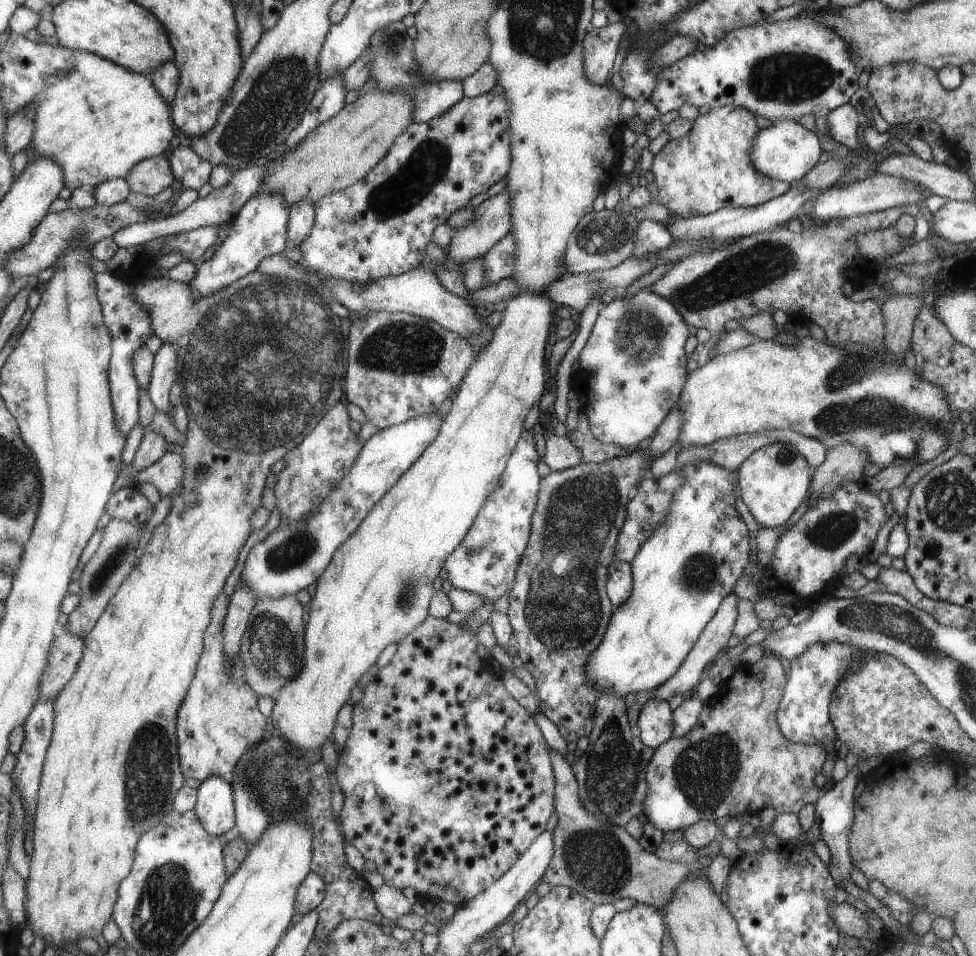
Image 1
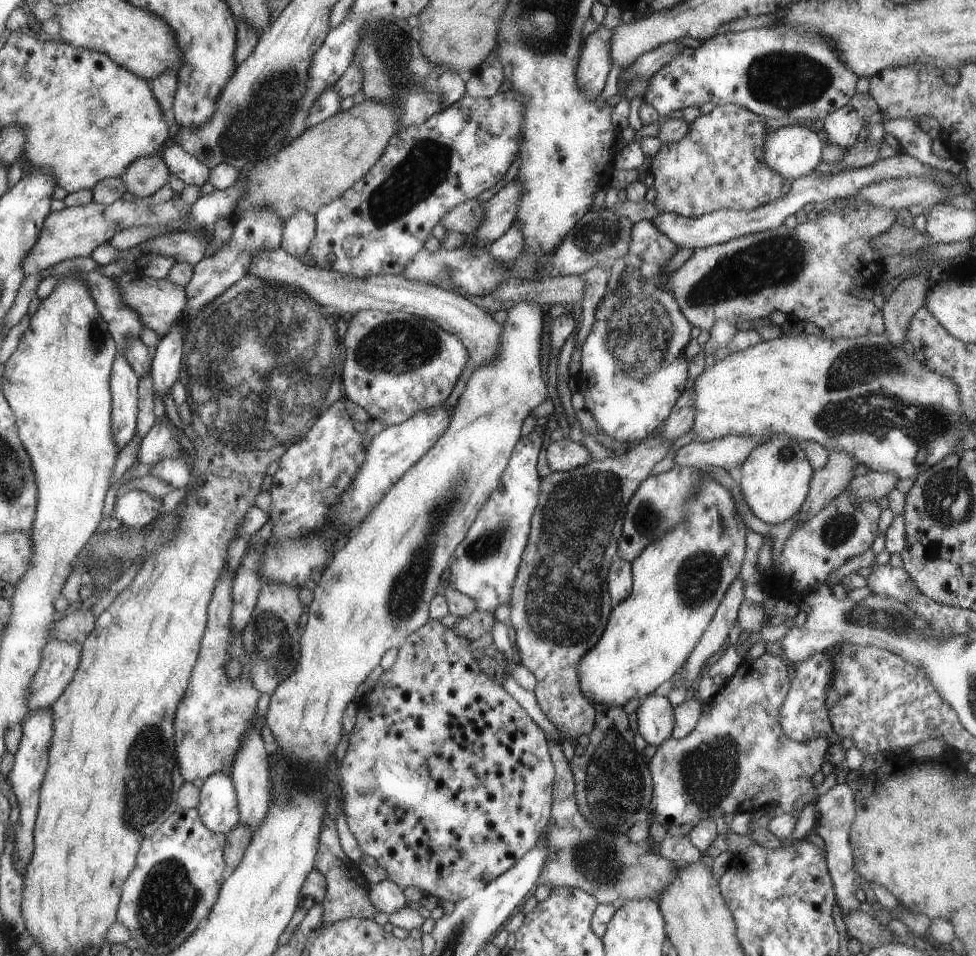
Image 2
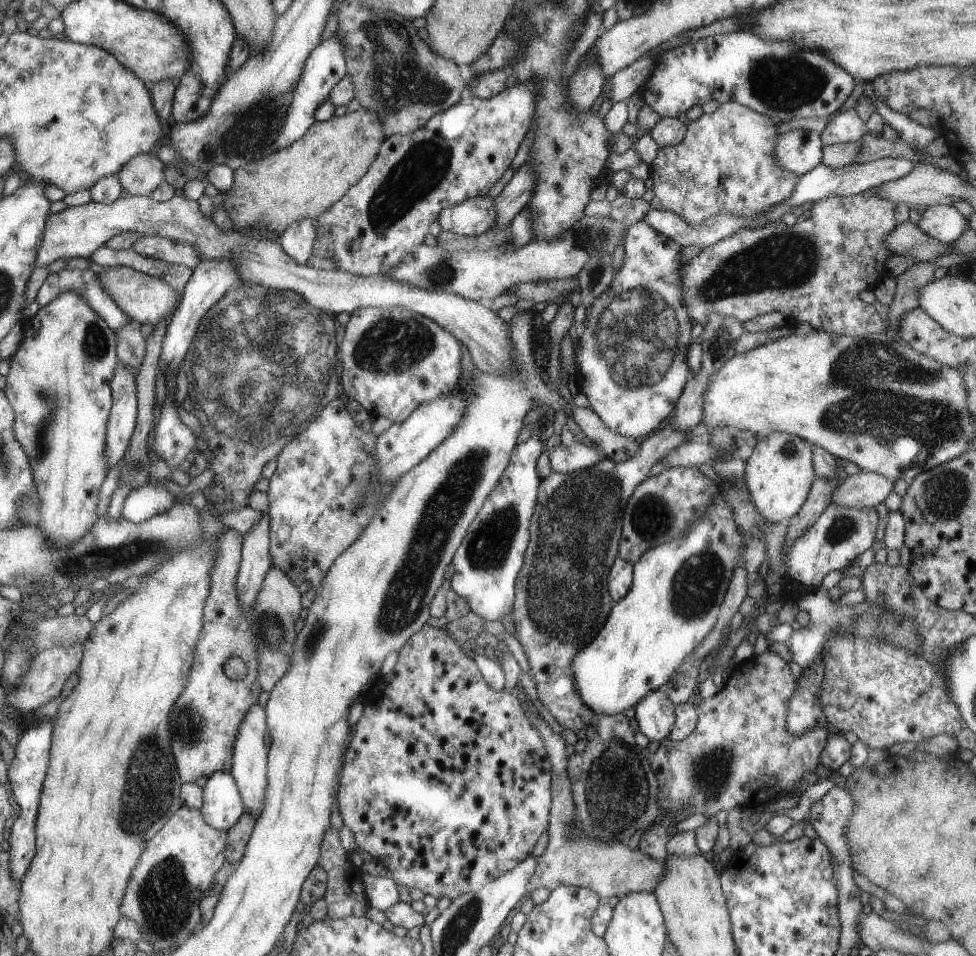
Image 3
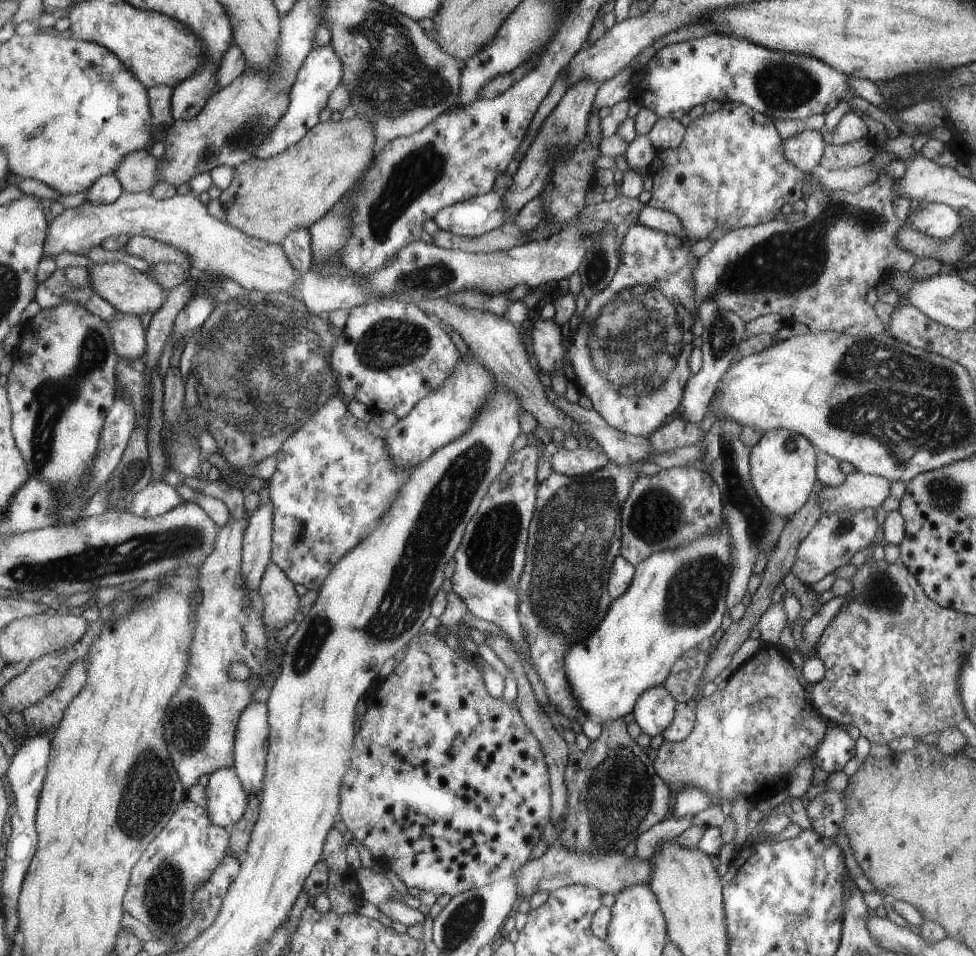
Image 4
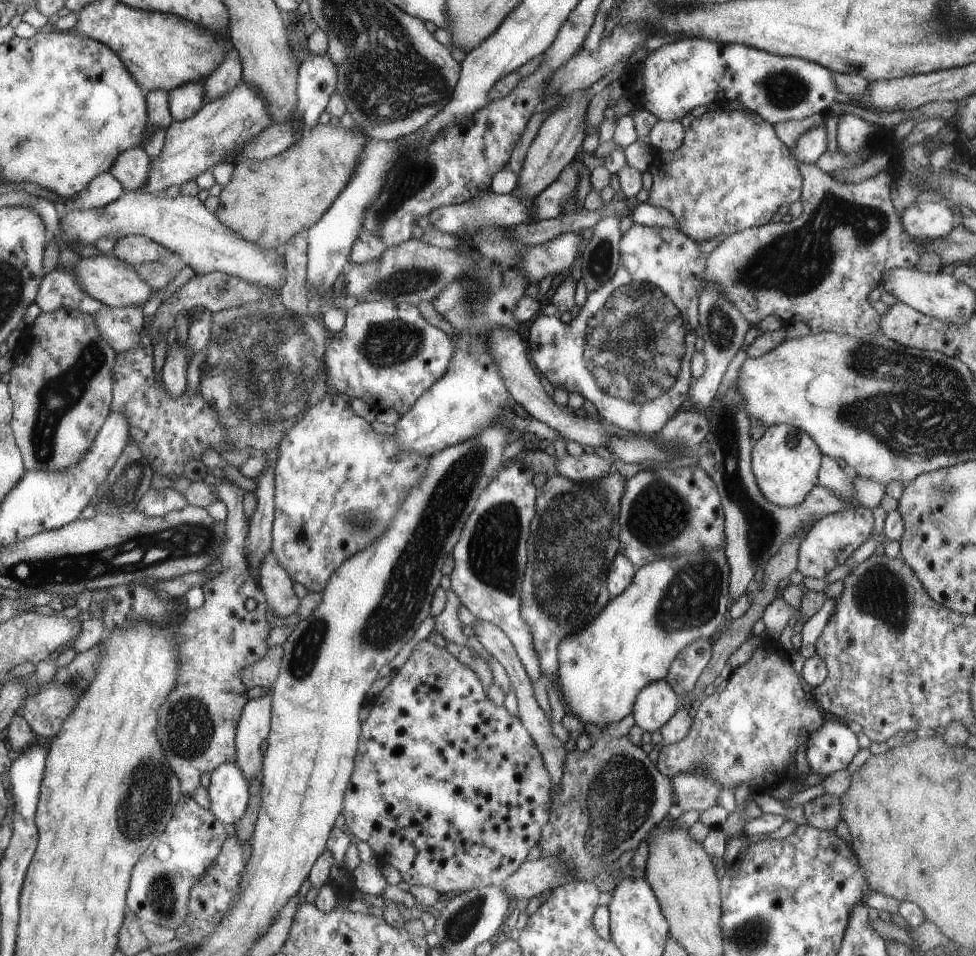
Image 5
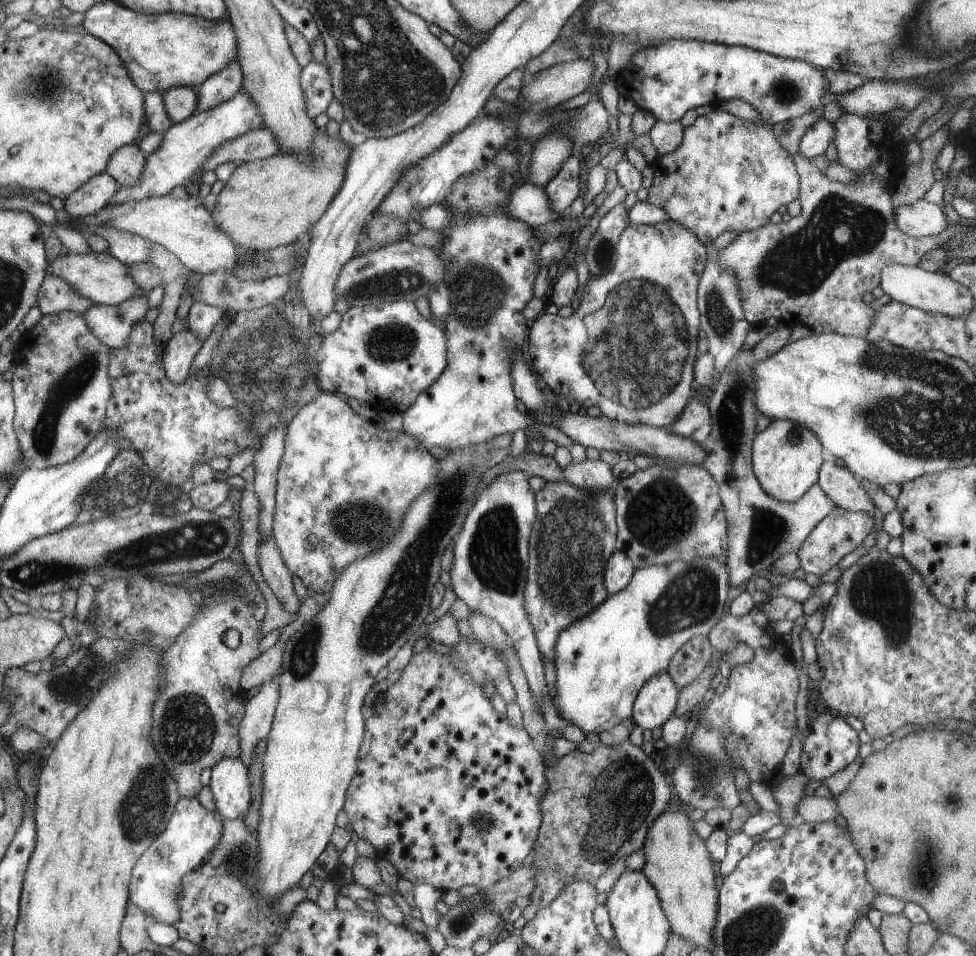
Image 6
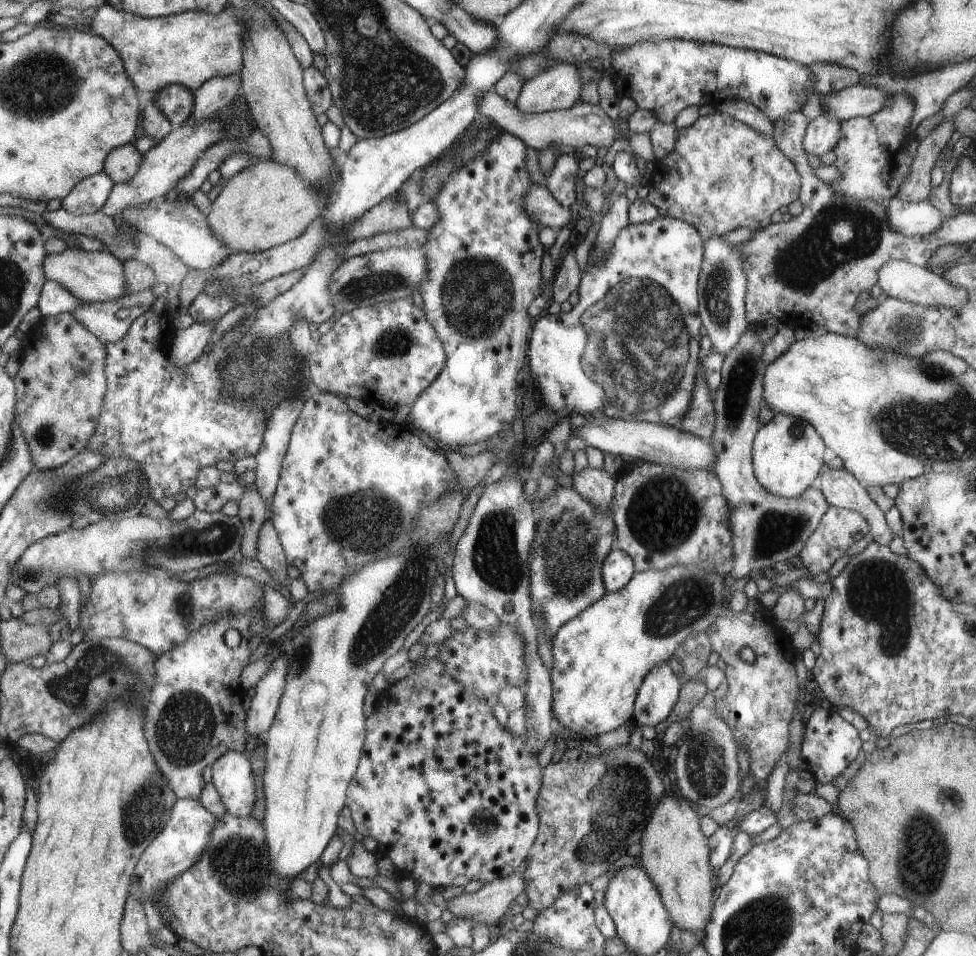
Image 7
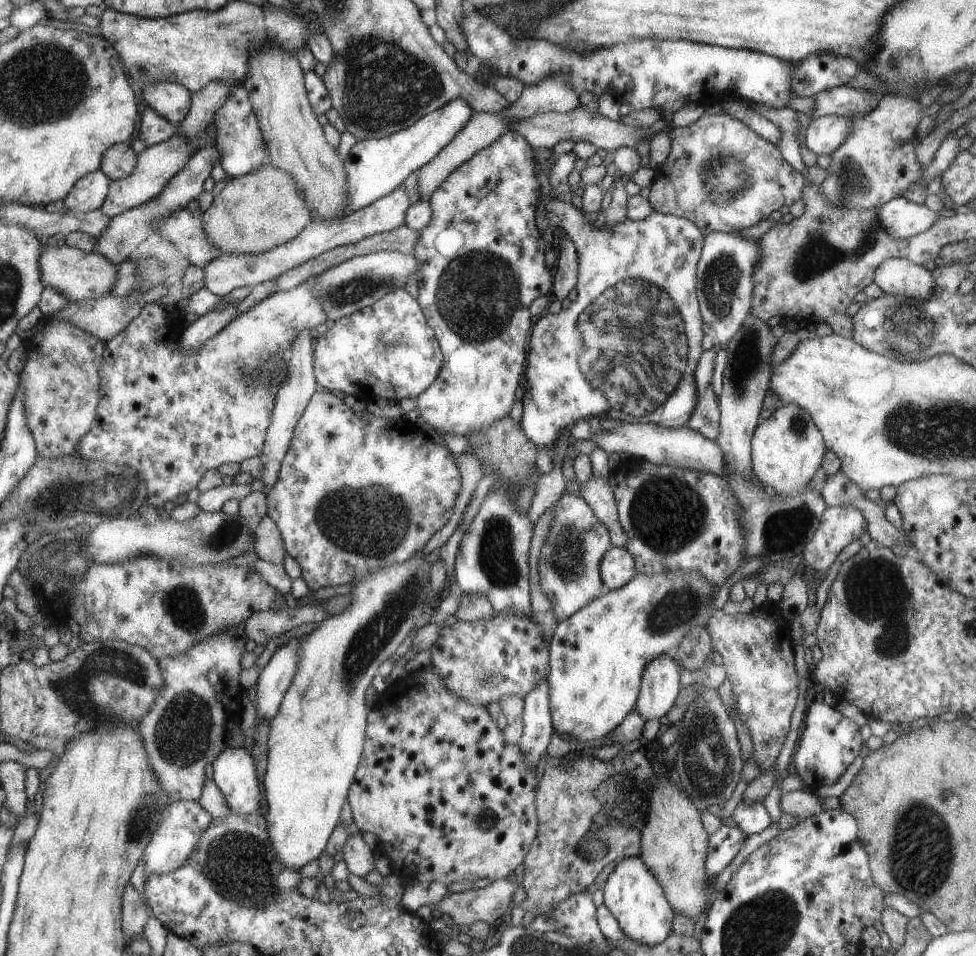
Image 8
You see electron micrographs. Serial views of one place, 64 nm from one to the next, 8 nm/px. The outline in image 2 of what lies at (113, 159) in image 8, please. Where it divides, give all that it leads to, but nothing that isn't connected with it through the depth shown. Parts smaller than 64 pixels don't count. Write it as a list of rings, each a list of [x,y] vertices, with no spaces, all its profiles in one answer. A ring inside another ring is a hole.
[[[148,155],[137,158],[127,166],[122,178],[125,191],[135,197],[149,197],[169,180],[169,170],[159,156]]]

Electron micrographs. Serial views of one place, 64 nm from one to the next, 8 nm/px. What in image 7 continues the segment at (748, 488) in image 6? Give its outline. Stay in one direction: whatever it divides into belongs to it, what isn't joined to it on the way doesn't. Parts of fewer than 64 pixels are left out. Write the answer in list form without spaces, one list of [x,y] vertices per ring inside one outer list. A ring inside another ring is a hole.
[[[762,324],[746,326],[738,341],[726,352],[720,370],[718,389],[712,393],[714,414],[716,417],[716,430],[712,436],[705,440],[713,446],[716,452],[712,470],[720,479],[721,493],[729,502],[729,522],[733,530],[733,570],[728,574],[734,580],[744,576],[770,573],[775,562],[798,556],[804,548],[808,538],[820,524],[820,518],[828,509],[828,501],[819,489],[808,487],[796,497],[783,498],[769,491],[757,482],[755,472],[752,470],[752,440],[760,429],[759,414],[764,400],[764,370],[765,362],[762,361],[764,344],[758,337],[756,329]]]

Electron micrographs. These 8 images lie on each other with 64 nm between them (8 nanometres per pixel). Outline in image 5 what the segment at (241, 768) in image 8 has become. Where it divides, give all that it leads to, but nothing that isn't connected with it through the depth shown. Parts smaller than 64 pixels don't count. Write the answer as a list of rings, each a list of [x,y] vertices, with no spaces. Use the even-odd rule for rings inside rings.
[[[236,761],[222,762],[210,772],[207,786],[209,810],[224,826],[231,827],[248,808],[248,780]]]

